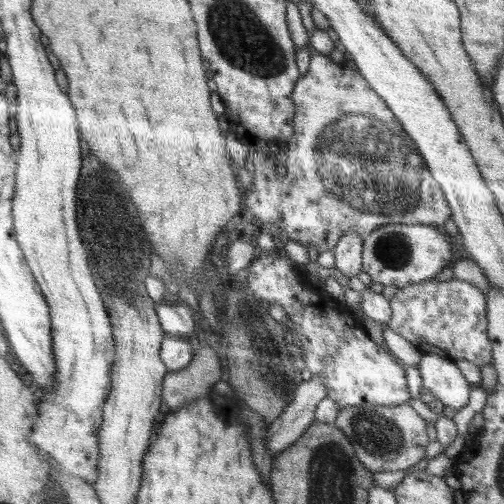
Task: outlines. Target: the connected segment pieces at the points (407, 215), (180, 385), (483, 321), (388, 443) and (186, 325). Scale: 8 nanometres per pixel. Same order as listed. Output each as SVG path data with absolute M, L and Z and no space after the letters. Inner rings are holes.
M310 48L309 69L306 71L306 74L296 81L292 91L292 100L296 113L294 113L294 134L289 138L285 147L288 156L286 169L281 169L280 180L262 180L262 176L253 176L254 184L247 190L247 194L244 195L243 204L262 224L270 224L277 231L280 231L282 236L286 236L286 238L296 241L296 243L304 247L308 247L310 244L312 248L316 248L319 253L322 253L326 252L326 250L333 250L340 238L346 235L347 232L355 232L356 235L364 237L372 230L376 230L376 228L380 228L384 224L392 223L426 224L441 227L451 218L451 209L444 199L442 190L433 180L432 174L429 172L422 155L418 152L414 141L400 122L398 122L398 119L388 108L386 102L370 88L360 71L352 70L352 68L346 67L341 63L334 63L332 59L328 60L326 55L319 53L314 48Z
M209 346L202 347L195 351L190 364L184 370L168 371L162 382L162 402L170 407L170 410L178 410L182 404L206 398L210 389L219 381L218 377L222 370L222 364L216 354L216 350Z
M436 279L424 280L420 283L412 283L404 288L394 290L394 295L389 300L391 318L387 328L394 330L398 336L408 340L412 346L416 346L422 355L426 353L436 354L447 361L469 360L472 364L482 367L492 362L492 343L487 335L487 300L477 286L465 280L451 279L437 281Z
M408 403L398 406L348 406L339 411L334 425L346 435L358 461L370 472L401 471L426 458L425 450L430 442L426 433L427 423Z
M160 302L156 304L155 312L165 336L180 340L196 335L197 325L189 306Z

